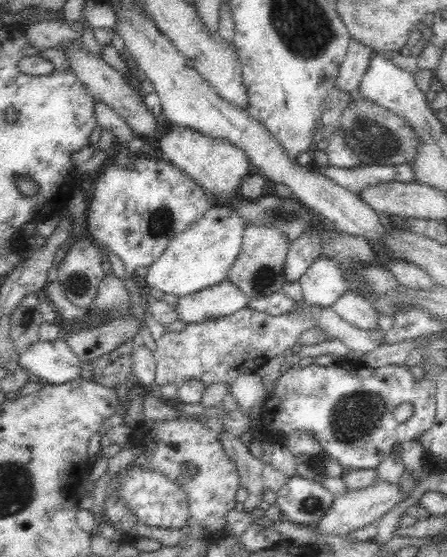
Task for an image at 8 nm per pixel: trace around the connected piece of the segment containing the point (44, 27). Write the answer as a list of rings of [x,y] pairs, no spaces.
[[[66,20],[36,21],[23,27],[28,45],[40,50],[66,43],[68,40],[80,39],[84,30],[80,22]]]

